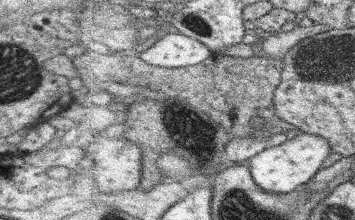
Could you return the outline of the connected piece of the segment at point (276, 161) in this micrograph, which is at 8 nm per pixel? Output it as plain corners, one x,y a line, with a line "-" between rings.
298,132
293,139
279,146
269,146
260,154
249,159
249,167
258,186
269,192
288,194
312,181
323,168
324,160
333,151
331,142
326,138

